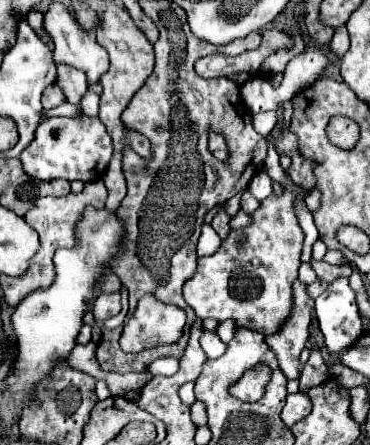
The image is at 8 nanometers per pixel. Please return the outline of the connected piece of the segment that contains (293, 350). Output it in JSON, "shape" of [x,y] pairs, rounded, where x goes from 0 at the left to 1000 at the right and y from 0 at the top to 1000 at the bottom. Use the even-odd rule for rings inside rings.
{"shape":[[[803,629],[792,647],[797,647],[797,688],[786,710],[770,724],[770,737],[716,760],[727,782],[743,791],[749,818],[776,854],[808,849],[814,836],[808,800],[835,760],[835,728],[841,728],[841,697],[846,697],[846,674],[830,661],[830,643]]]}

